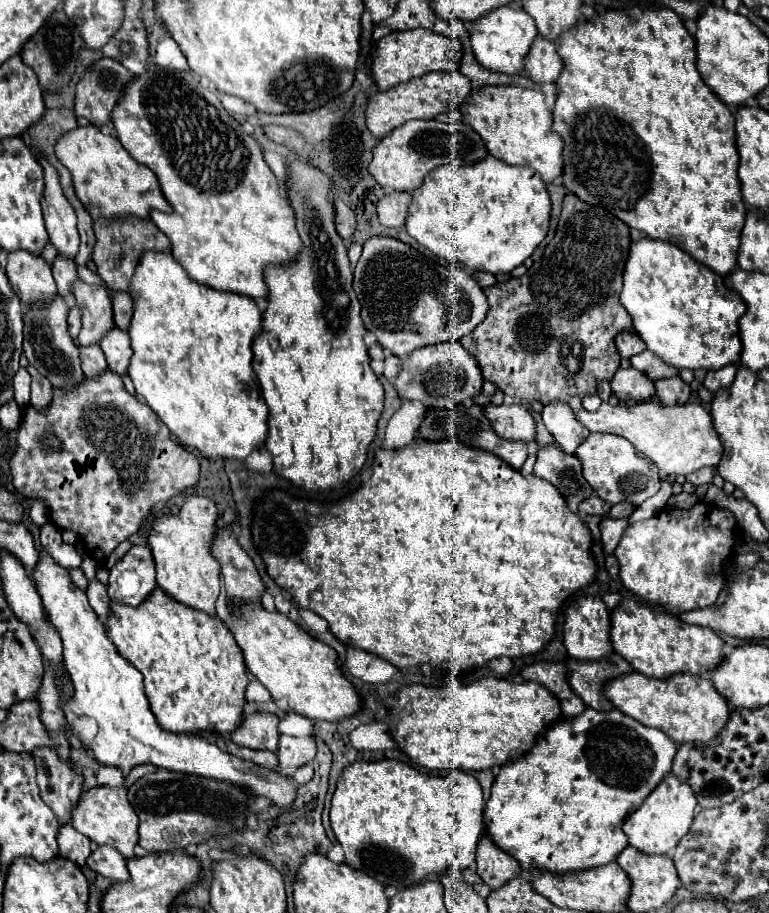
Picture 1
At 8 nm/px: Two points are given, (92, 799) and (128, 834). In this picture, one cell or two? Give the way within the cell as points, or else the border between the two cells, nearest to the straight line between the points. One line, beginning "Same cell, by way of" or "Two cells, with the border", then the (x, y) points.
Same cell, by way of (96, 819)

